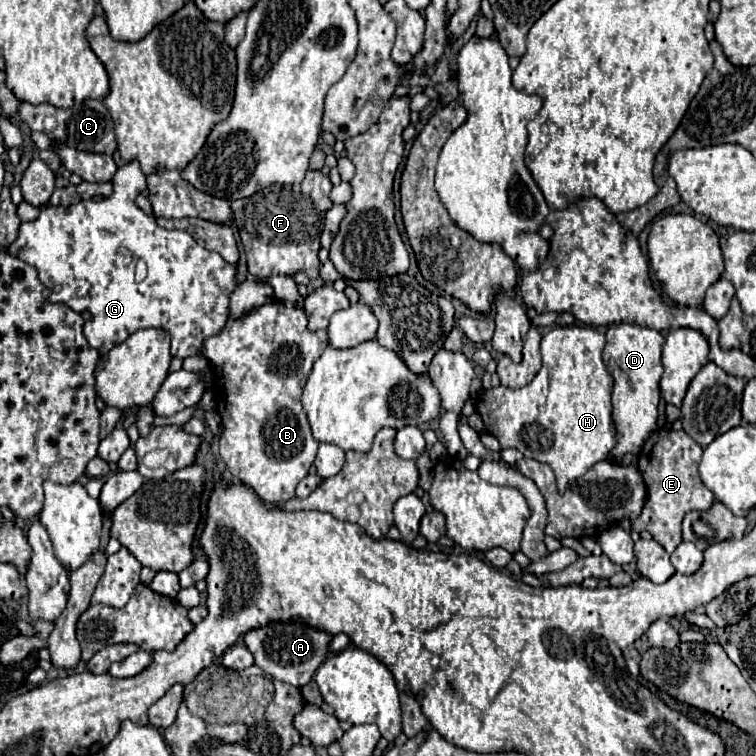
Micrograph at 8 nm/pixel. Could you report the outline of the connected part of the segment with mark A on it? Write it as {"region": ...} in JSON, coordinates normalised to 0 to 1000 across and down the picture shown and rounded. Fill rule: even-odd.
{"region":[[[361,821],[351,829],[332,832],[329,837],[321,840],[321,848],[327,858],[335,864],[337,877],[358,896],[390,909],[401,909],[414,898],[414,890],[435,866],[438,845],[440,840],[417,832],[401,821],[377,821],[377,824]]]}

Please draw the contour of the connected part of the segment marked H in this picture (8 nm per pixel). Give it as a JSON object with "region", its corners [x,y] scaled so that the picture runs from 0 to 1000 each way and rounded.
{"region":[[[734,433],[716,451],[718,485],[708,501],[689,515],[663,512],[644,515],[634,525],[631,546],[636,549],[644,573],[657,578],[663,594],[687,594],[692,602],[729,615],[737,631],[737,647],[745,652],[750,639],[769,631],[790,610],[803,607],[813,591],[813,560],[811,560],[811,499],[795,475],[800,456],[800,440],[787,433]]]}

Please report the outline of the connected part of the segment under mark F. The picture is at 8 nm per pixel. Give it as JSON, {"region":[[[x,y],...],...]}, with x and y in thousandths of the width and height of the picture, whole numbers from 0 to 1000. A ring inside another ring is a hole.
{"region":[[[406,226],[396,245],[382,250],[353,247],[327,263],[306,269],[308,290],[319,311],[327,337],[327,356],[340,369],[358,364],[382,364],[401,358],[409,369],[422,366],[422,311],[427,303],[430,282],[440,271],[435,263],[438,239],[425,226]]]}

